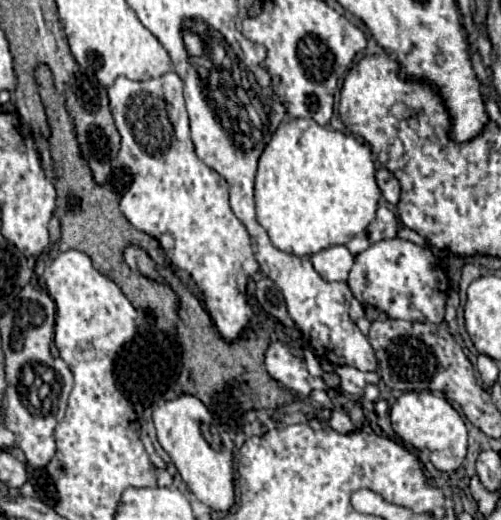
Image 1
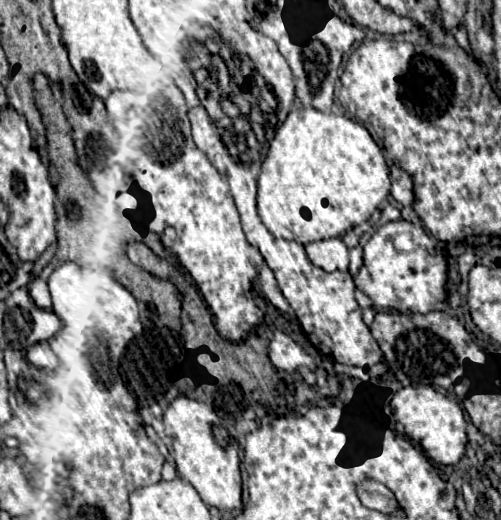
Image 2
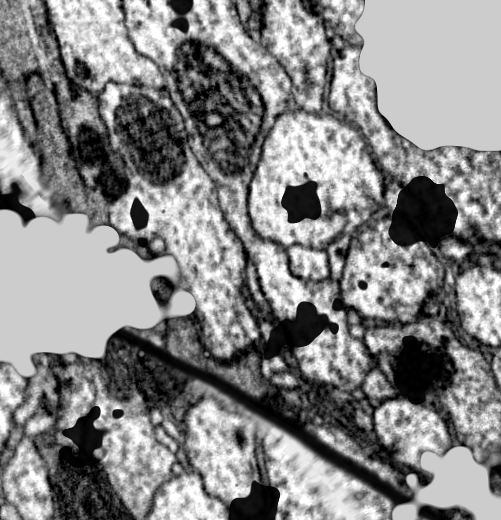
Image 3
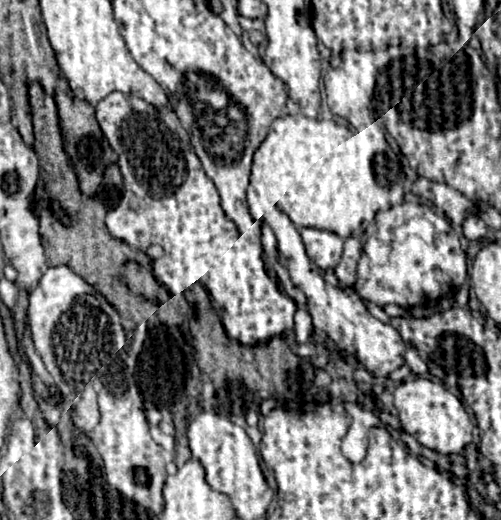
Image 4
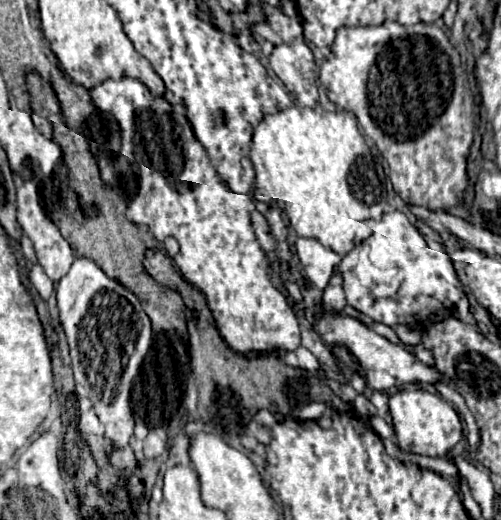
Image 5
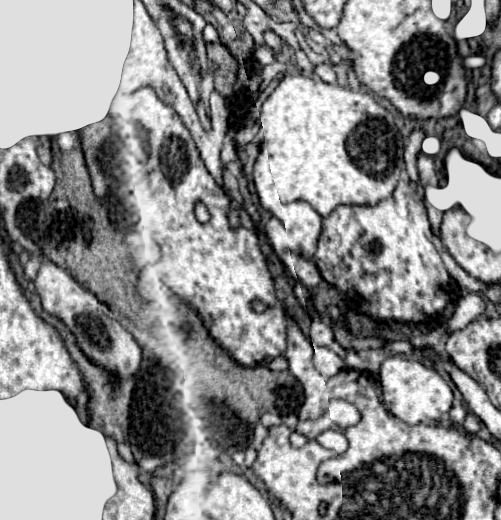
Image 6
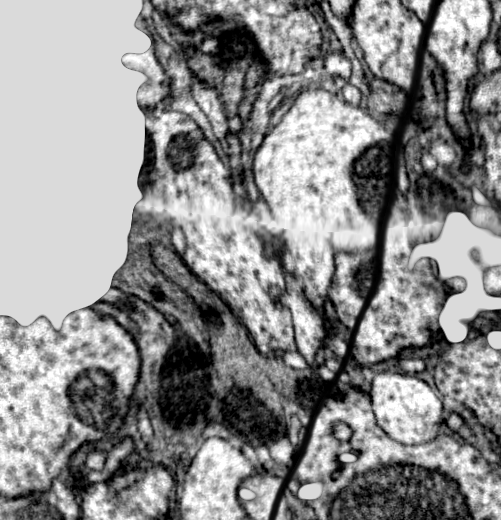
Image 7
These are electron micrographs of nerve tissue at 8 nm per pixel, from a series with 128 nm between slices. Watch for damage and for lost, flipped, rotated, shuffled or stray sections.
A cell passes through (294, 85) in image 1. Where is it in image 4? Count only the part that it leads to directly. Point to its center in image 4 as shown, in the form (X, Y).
(293, 53)

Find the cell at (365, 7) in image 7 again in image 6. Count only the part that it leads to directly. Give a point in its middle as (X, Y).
(399, 44)

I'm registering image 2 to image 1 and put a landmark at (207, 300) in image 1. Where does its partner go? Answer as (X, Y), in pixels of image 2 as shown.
(209, 293)

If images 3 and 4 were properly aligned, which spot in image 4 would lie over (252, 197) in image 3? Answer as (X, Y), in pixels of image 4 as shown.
(250, 206)

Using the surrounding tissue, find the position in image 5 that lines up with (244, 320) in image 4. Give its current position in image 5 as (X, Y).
(240, 327)

